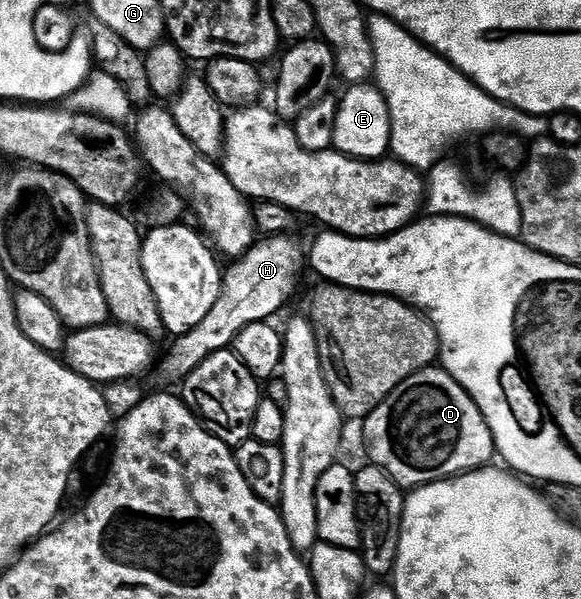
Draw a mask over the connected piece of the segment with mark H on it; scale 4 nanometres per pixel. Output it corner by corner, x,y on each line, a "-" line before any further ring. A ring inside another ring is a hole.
271,235
254,244
246,254
234,262
235,265
223,274
221,295
213,303
213,311
193,327
193,331
174,338
175,346
167,357
167,369
178,379
186,379
209,355
222,349
231,349
237,335
249,327
249,323
271,321
274,313
290,299
295,291
295,281
303,265
305,253
287,235

